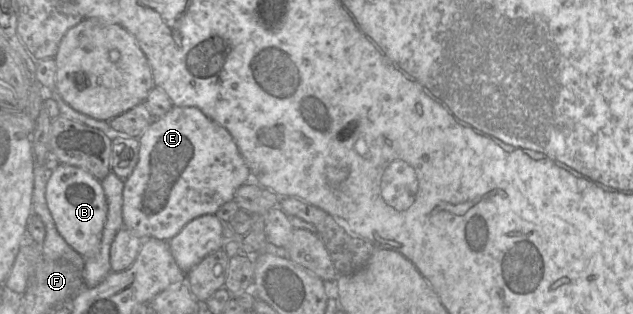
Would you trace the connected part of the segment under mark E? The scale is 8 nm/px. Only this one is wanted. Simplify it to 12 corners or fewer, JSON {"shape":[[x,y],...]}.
{"shape":[[173,106],[138,138],[123,227],[164,241],[251,180],[233,136]]}

